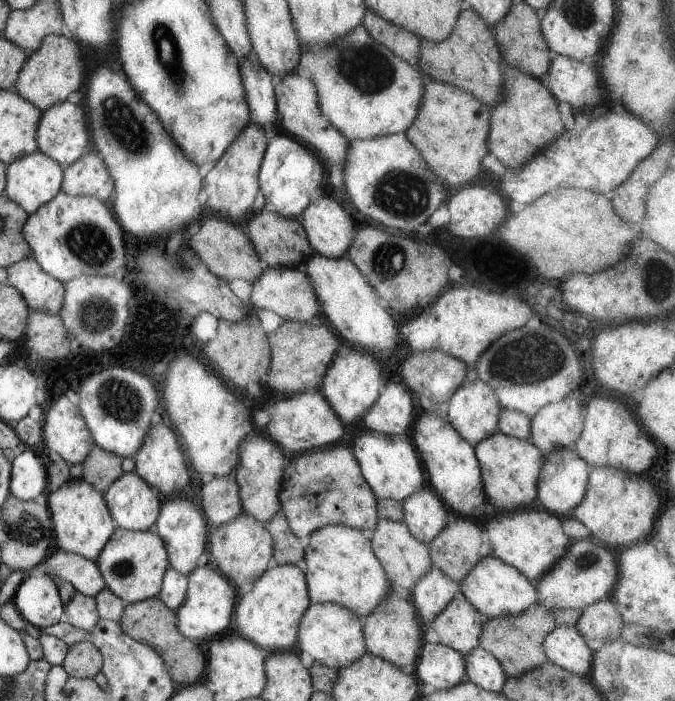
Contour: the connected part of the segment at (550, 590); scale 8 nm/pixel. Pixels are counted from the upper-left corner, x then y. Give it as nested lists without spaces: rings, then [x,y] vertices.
[[[591,539],[573,541],[560,558],[556,566],[552,566],[544,578],[534,584],[538,592],[538,602],[548,610],[576,609],[582,611],[602,598],[609,598],[618,576],[617,563],[614,556],[600,542]]]

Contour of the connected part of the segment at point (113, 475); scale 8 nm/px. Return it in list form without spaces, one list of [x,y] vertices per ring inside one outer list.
[[[97,445],[90,450],[90,454],[86,456],[86,460],[82,462],[82,479],[92,485],[94,490],[101,493],[118,480],[118,476],[122,476],[122,460],[121,456],[113,452],[102,450]]]

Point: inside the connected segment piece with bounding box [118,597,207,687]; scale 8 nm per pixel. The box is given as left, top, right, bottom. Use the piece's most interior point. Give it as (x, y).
(150, 621)

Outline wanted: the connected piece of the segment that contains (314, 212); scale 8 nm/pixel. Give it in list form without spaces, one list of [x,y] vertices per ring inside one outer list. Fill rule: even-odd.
[[[321,196],[312,202],[299,221],[315,254],[326,258],[342,258],[354,240],[355,225],[336,200]]]

